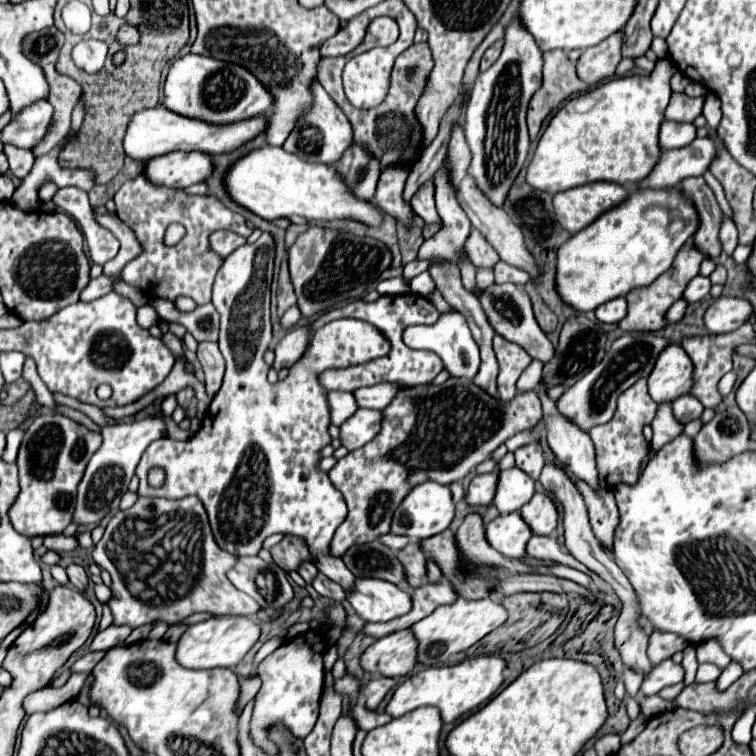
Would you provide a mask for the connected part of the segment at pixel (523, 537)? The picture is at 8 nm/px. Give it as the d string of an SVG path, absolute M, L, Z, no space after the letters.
M518 511L508 515L498 515L486 525L488 543L506 557L524 557L526 541L532 537L532 531L522 521Z

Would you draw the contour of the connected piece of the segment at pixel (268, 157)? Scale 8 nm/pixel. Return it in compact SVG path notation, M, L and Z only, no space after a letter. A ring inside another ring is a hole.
M264 145L236 159L224 173L224 189L236 205L262 219L302 215L308 221L356 219L366 225L380 225L382 221L380 211L372 203L356 199L330 165L302 161L282 147Z

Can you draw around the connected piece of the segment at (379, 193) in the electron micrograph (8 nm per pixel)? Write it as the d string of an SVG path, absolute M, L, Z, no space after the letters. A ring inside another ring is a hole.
M384 169L378 181L378 189L376 189L376 205L380 209L384 209L386 213L390 213L392 217L396 217L402 223L410 223L412 221L412 209L408 203L404 203L402 199L402 189L406 183L406 169Z

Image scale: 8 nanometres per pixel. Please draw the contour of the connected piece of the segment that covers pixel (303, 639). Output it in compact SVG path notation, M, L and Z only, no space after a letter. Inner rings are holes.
M308 631L294 639L282 643L270 657L266 657L260 665L262 687L256 695L254 715L250 721L250 731L254 743L262 747L268 755L278 755L278 747L268 741L268 727L274 723L284 723L296 737L306 737L318 719L320 697L324 689L324 663L322 653L326 649L326 641L320 633Z

